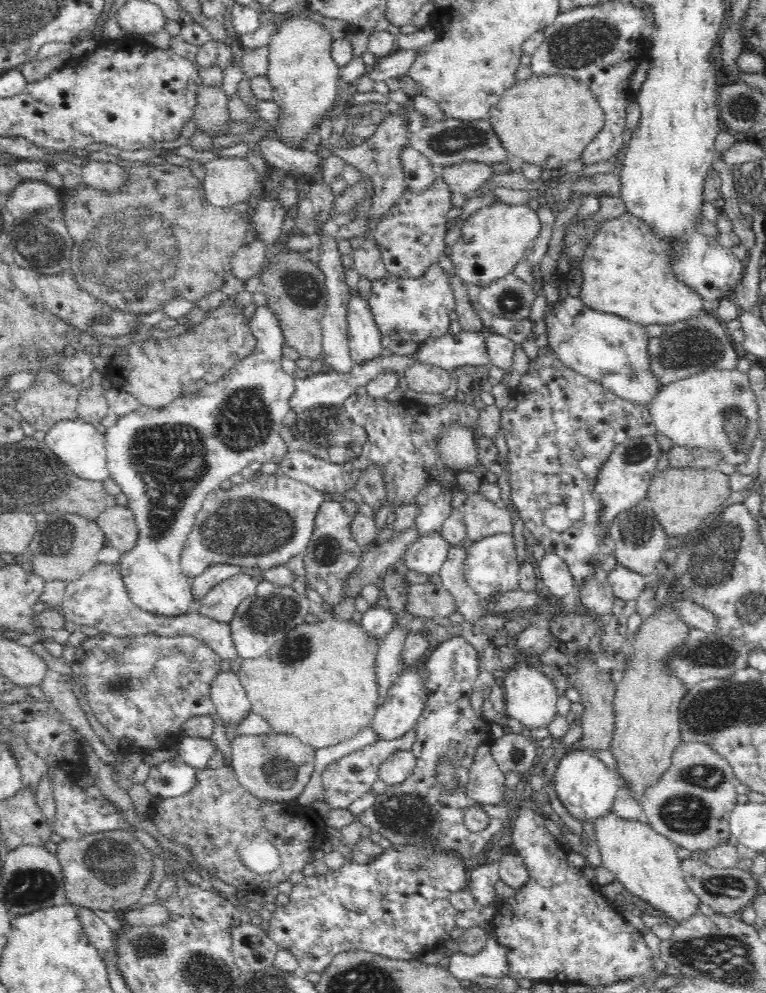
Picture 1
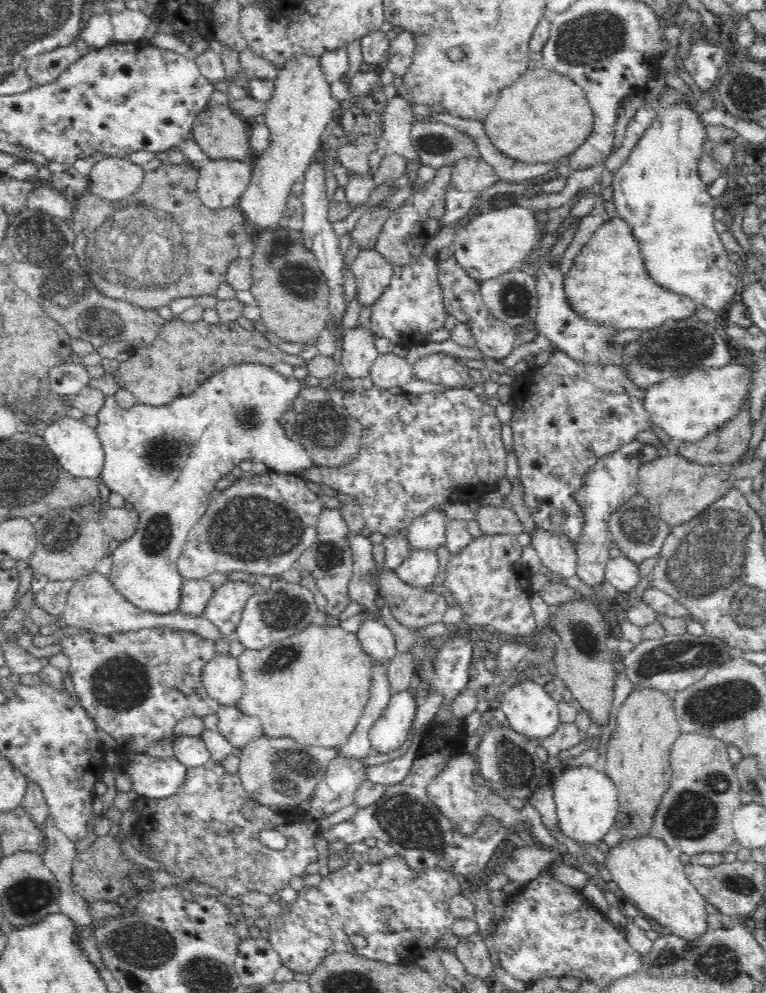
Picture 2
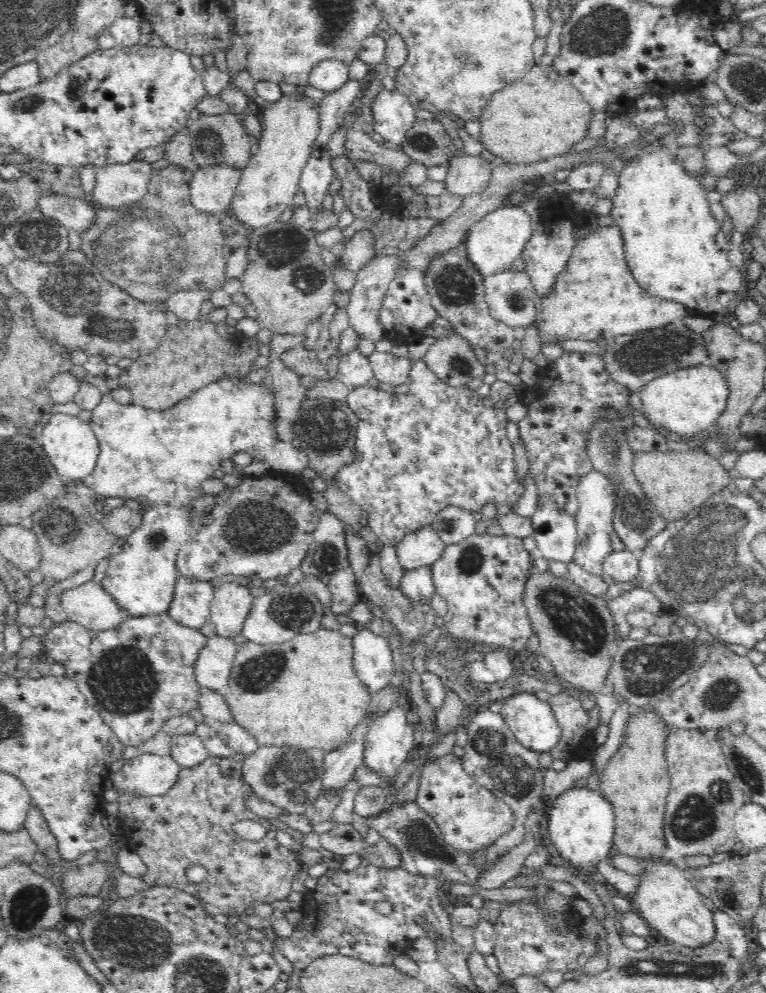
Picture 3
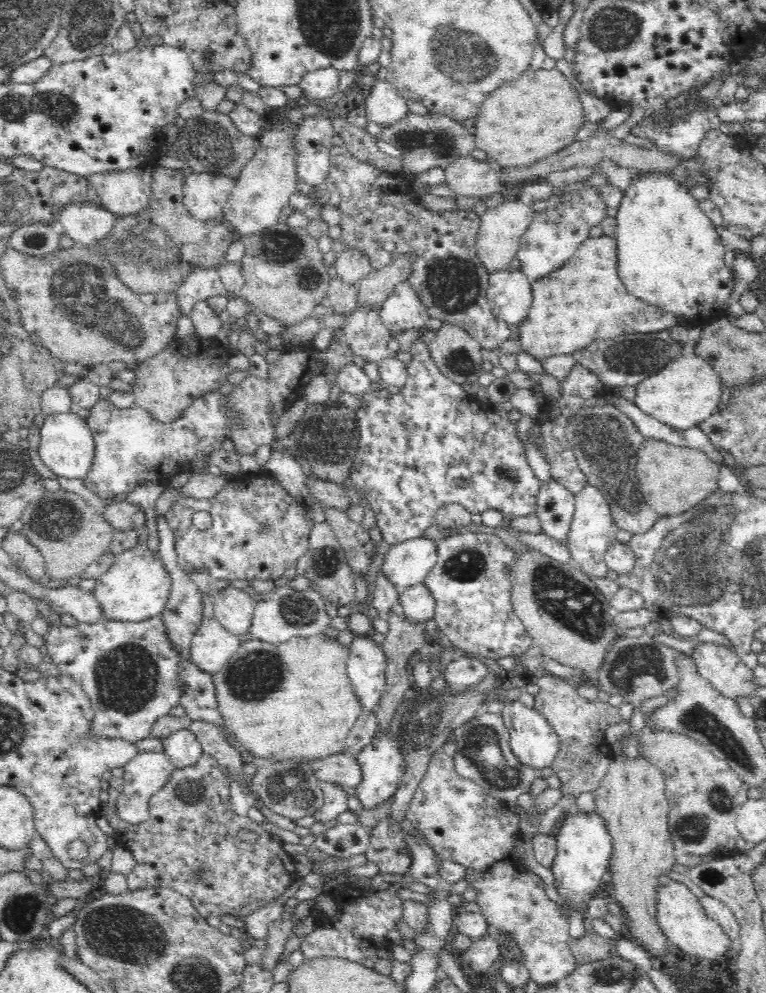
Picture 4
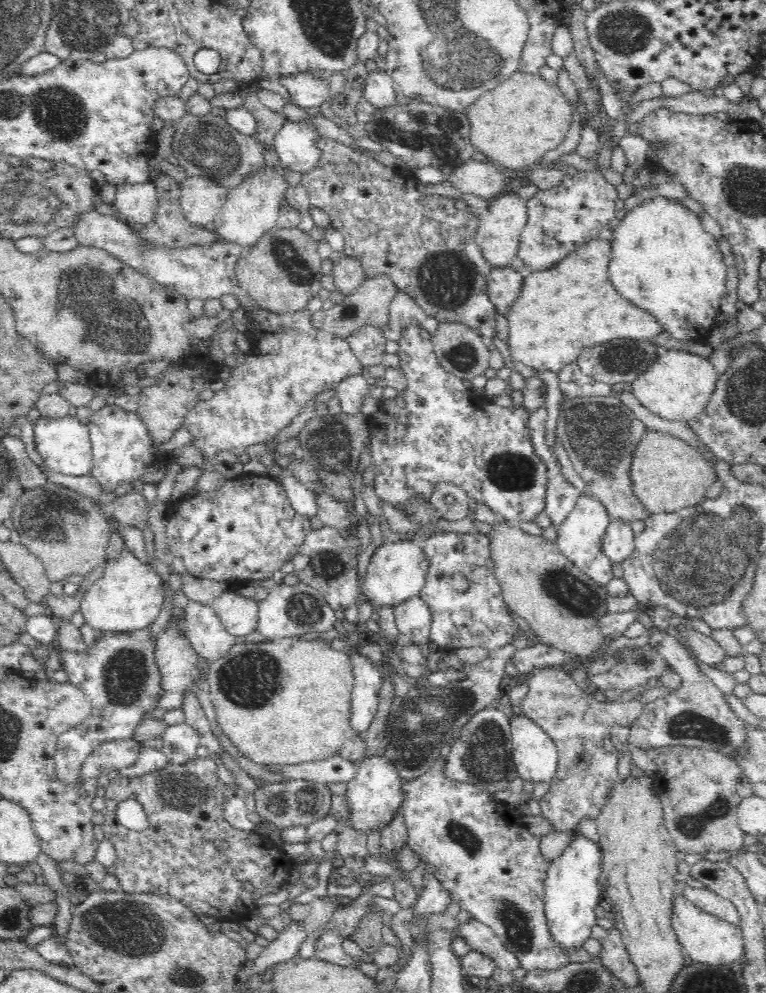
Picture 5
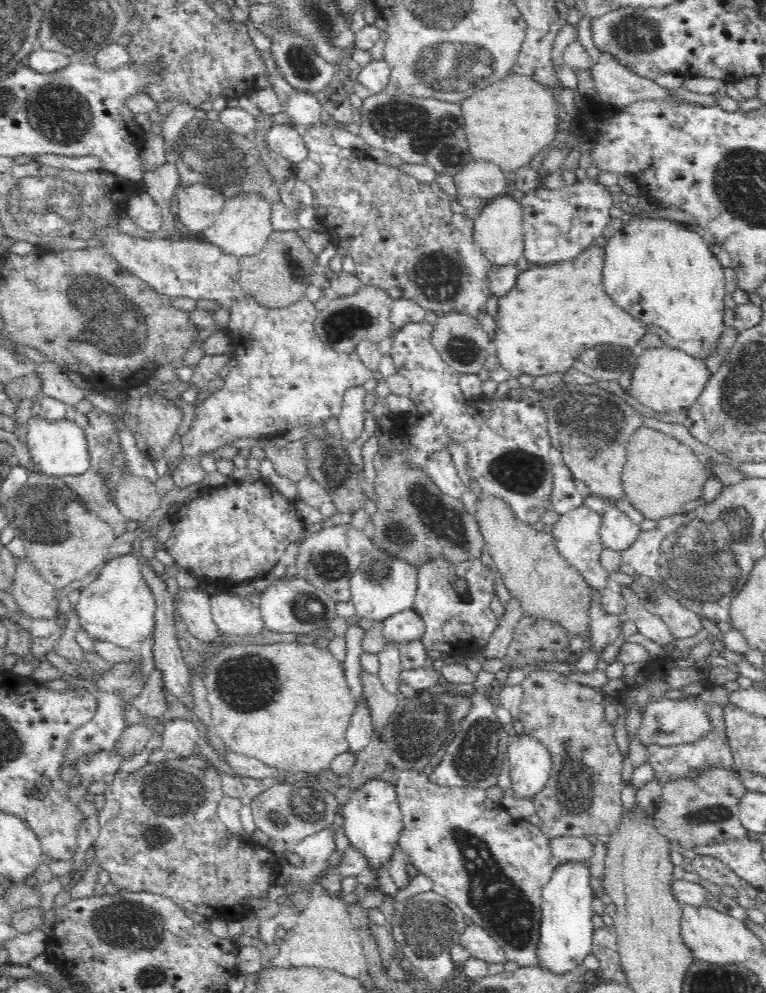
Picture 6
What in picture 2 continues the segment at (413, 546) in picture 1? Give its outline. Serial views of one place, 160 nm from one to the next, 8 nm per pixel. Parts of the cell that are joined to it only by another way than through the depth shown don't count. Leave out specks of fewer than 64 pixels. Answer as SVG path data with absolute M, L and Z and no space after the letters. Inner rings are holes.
M410 550L410 558L406 558L395 572L408 586L426 590L435 583L438 574L438 552Z

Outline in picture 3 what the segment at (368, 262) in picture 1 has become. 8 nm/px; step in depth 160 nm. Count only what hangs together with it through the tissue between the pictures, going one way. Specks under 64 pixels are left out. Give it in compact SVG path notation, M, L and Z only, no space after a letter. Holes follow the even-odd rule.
M399 255L376 256L366 268L356 273L356 282L351 289L350 303L348 304L348 325L358 334L358 339L368 342L380 342L387 339L387 330L380 321L379 311L381 310L384 296L388 285L394 280Z

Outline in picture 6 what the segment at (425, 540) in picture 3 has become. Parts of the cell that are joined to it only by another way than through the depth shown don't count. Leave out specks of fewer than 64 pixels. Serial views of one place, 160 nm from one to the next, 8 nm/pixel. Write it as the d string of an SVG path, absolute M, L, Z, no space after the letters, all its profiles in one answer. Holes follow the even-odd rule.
M374 546L374 550L364 556L362 564L351 576L349 586L350 602L355 606L355 620L366 618L371 622L383 622L386 618L413 608L418 588L417 569Z

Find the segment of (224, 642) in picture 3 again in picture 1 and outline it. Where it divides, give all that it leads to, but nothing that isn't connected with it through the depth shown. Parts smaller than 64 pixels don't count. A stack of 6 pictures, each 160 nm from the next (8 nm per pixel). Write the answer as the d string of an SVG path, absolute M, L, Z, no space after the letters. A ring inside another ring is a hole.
M220 669L212 679L209 693L217 710L216 717L224 724L227 738L231 742L237 736L233 732L235 724L251 711L246 689L238 673L232 669L228 672Z

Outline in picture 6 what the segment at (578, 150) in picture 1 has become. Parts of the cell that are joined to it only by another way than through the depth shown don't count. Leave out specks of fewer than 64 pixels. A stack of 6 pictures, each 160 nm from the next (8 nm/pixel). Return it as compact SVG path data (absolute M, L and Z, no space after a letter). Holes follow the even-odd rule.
M511 72L508 76L490 84L484 90L478 90L470 98L462 100L461 109L464 112L465 137L469 144L473 161L490 160L496 163L502 172L512 176L519 168L529 165L536 152L547 151L557 134L558 128L558 99L554 98L548 87L524 76Z

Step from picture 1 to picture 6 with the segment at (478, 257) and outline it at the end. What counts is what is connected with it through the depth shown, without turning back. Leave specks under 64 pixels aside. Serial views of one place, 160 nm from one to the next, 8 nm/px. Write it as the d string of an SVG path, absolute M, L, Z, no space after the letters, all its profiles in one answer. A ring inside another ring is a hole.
M508 193L485 203L482 214L473 222L473 241L494 266L515 265L524 254L522 209L519 201Z

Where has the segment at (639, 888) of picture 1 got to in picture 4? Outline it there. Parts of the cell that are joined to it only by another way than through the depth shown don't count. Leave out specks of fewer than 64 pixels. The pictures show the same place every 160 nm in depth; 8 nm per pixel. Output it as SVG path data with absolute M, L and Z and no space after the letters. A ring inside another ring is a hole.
M671 880L666 886L658 887L658 920L670 943L690 956L720 961L733 957L737 949L738 943L731 940L716 919L704 912L699 899L687 887L687 882Z

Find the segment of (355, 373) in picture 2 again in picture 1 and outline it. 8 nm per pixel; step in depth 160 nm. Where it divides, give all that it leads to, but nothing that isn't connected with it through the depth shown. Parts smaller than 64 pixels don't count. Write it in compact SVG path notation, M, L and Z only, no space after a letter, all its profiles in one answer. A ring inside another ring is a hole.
M360 290L352 294L348 314L349 323L349 350L352 363L364 365L374 361L382 354L384 348L381 342L381 333L369 310L368 302Z

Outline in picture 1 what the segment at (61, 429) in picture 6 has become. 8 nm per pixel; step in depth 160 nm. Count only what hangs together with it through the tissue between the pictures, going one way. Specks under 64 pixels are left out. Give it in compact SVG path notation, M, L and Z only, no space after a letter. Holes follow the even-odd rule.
M80 418L58 421L46 433L45 444L76 476L86 480L98 480L98 482L110 477L104 434L98 432L95 424L88 423Z

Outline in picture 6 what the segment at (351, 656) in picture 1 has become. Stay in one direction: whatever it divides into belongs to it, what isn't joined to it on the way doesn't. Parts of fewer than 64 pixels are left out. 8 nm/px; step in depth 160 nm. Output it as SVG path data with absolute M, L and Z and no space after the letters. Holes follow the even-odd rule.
M278 642L257 644L239 643L225 647L204 670L203 683L211 704L211 722L217 728L224 744L234 752L256 758L269 768L283 770L291 775L297 772L319 773L331 762L349 750L347 730L356 702L350 694L342 663L332 653L316 644Z

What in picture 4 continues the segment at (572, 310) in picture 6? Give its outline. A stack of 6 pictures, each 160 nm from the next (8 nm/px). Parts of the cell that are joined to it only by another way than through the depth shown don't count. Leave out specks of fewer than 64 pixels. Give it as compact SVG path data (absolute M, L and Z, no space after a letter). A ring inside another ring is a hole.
M603 234L599 238L590 237L558 270L553 270L531 283L532 306L528 318L517 324L520 331L520 338L516 342L517 351L526 352L538 360L546 360L558 354L573 355L595 341L606 341L628 334L660 333L677 326L674 317L648 304L642 304L640 300L632 298L624 290L624 286L620 286L620 280L616 278L616 260L617 242L614 236Z

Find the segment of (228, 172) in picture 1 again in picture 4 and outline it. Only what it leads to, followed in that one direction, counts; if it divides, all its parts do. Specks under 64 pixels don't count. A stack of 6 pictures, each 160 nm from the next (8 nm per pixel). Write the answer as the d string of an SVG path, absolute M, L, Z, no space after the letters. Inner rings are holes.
M186 171L183 184L184 206L196 220L219 220L234 185L235 180L228 176Z

